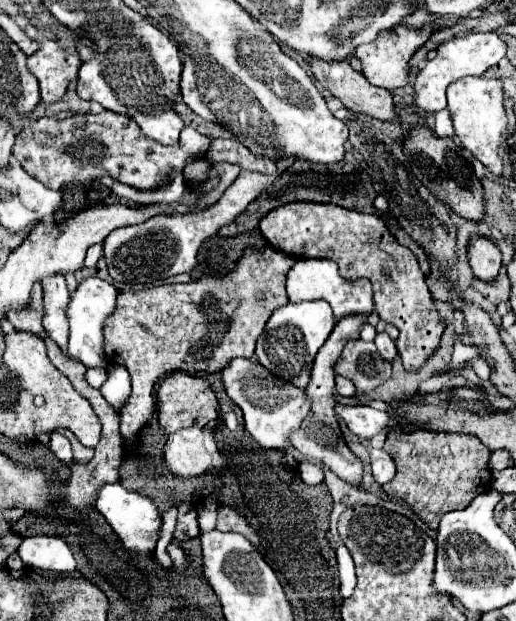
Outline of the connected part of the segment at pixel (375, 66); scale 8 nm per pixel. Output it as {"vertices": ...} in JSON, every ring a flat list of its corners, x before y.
{"vertices":[[436,17,436,25,428,25,428,29,408,29,408,25,398,25,394,29,382,31,372,43,356,47,356,57,362,63,362,75,368,79,370,85,382,87,382,89,398,89,408,83,408,73,410,73,410,59,414,53,430,39,432,33,452,27,460,23,464,17]]}

